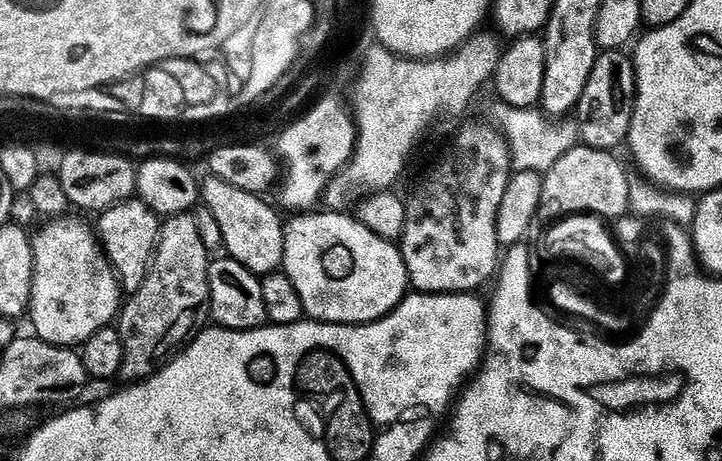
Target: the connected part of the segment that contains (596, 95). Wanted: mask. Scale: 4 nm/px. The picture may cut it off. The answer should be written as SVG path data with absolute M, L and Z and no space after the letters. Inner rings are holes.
M604 50L594 62L594 70L590 70L590 82L586 82L586 90L574 113L578 125L578 136L583 147L615 153L616 147L623 145L630 134L630 122L636 105L636 67L632 65L632 57L624 50Z

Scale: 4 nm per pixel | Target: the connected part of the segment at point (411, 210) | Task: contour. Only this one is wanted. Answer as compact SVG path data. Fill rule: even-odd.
M491 123L468 124L453 138L444 157L421 178L420 185L406 196L406 226L398 247L404 256L408 279L415 291L475 293L480 290L476 288L482 287L495 272L497 275L502 251L496 233L498 206L502 206L502 198L506 195L506 186L512 180L513 171L508 142L503 132Z

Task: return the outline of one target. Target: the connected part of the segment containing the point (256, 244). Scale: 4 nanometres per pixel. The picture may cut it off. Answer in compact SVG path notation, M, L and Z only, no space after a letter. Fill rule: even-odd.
M209 175L207 179L208 181L200 184L202 204L208 207L208 212L220 231L220 240L228 251L225 253L231 259L242 262L246 270L261 278L281 271L284 262L285 226L285 221L280 220L281 213L275 207L272 209L264 201L263 195L238 190L238 186L230 186L230 182L222 182L222 178L217 176Z

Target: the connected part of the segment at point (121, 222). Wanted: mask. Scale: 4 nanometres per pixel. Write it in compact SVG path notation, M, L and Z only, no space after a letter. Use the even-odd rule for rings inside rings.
M139 198L124 200L120 204L99 213L100 228L98 224L98 239L104 245L104 252L120 282L125 293L137 292L148 273L148 266L156 254L156 242L160 238L161 217L150 210L144 201Z

